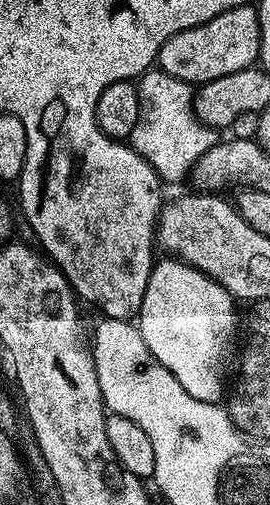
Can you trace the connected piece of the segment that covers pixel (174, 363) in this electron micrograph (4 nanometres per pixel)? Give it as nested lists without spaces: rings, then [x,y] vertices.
[[[163,257],[151,268],[149,281],[145,285],[145,297],[141,301],[141,309],[137,316],[137,326],[153,359],[165,369],[169,369],[169,373],[177,377],[181,389],[185,389],[189,397],[197,397],[197,401],[219,403],[224,398],[225,388],[229,383],[227,370],[230,367],[232,370],[237,359],[235,338],[238,335],[240,338],[241,335],[241,311],[239,315],[235,307],[238,307],[237,300],[220,283],[213,281],[204,271],[191,267],[182,259]]]

